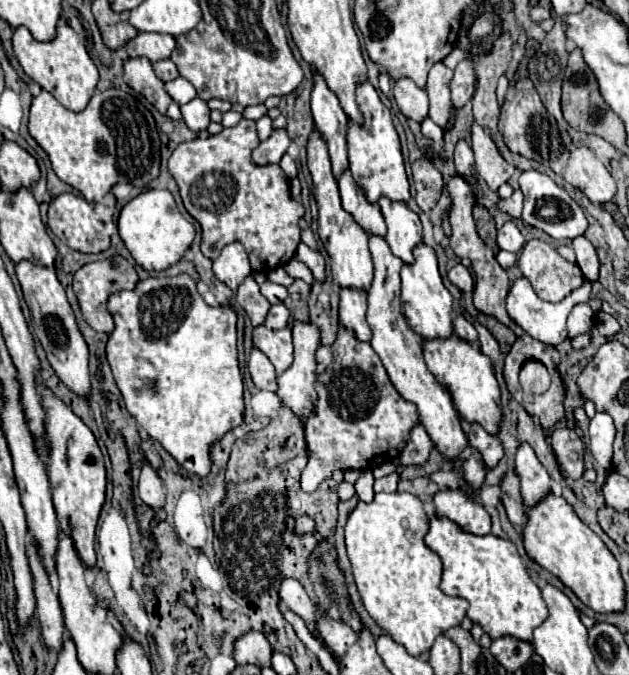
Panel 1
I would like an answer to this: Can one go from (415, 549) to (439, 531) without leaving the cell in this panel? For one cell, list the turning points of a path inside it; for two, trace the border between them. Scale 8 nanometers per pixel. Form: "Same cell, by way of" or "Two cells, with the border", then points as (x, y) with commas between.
Two cells, with the border (429, 514), (429, 530), (424, 538), (424, 542), (442, 560), (443, 574), (439, 587), (444, 594), (447, 594)

